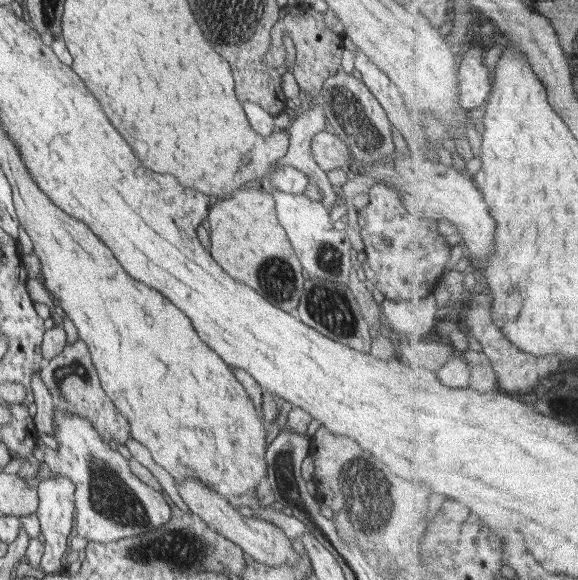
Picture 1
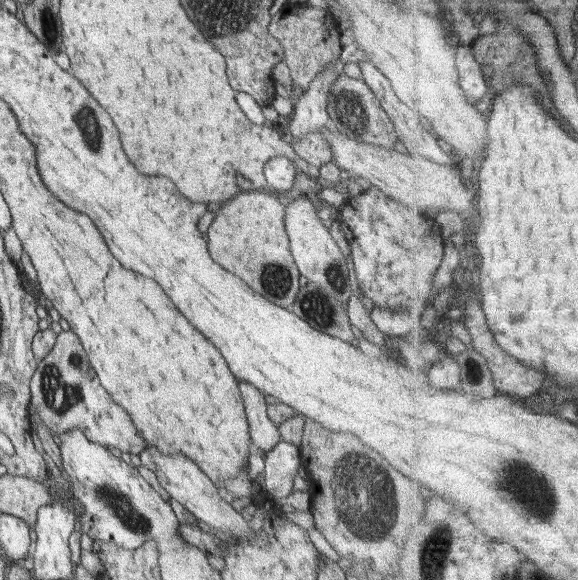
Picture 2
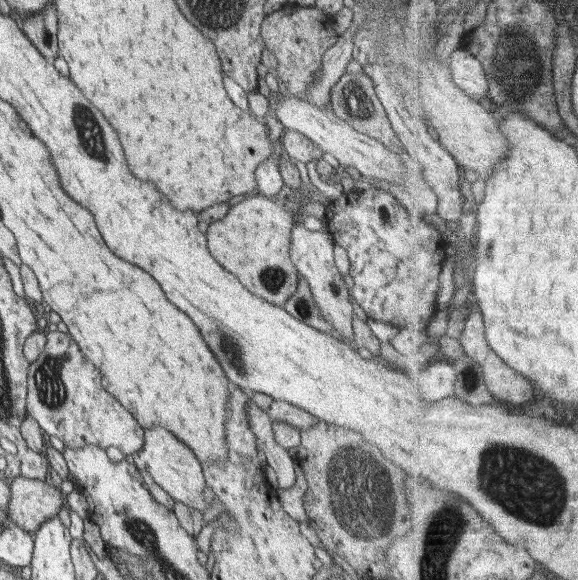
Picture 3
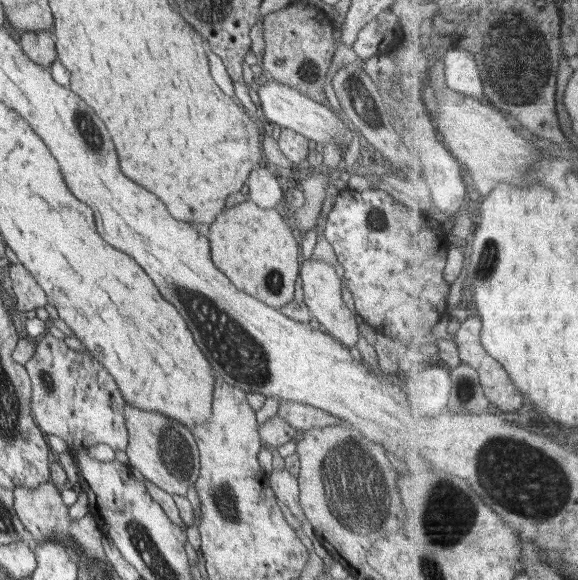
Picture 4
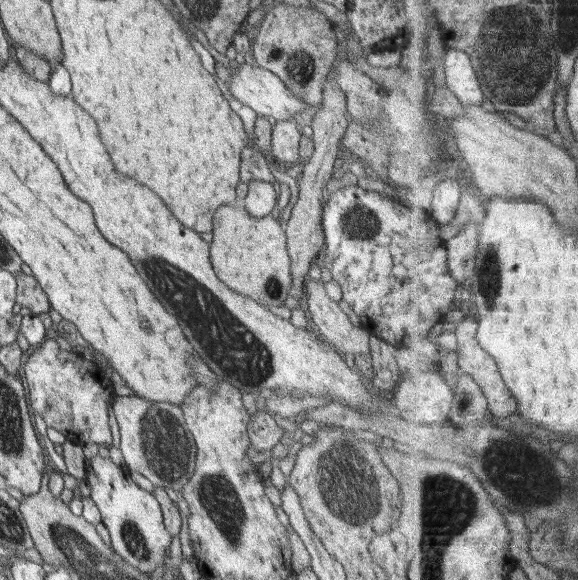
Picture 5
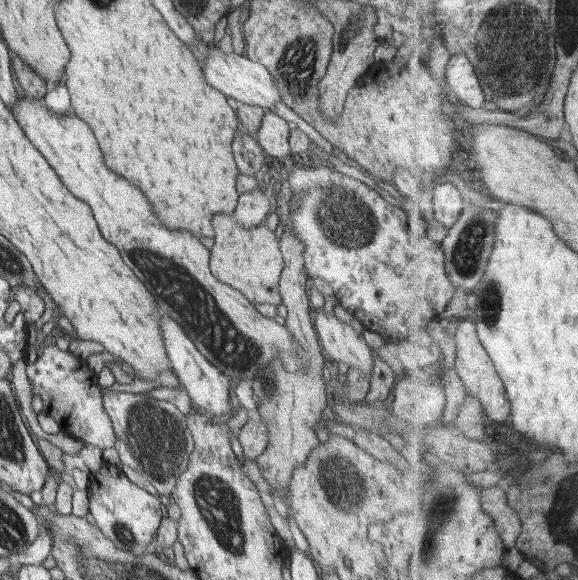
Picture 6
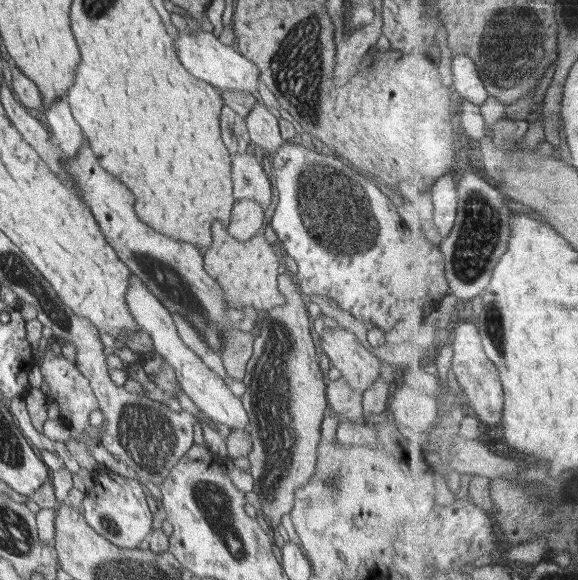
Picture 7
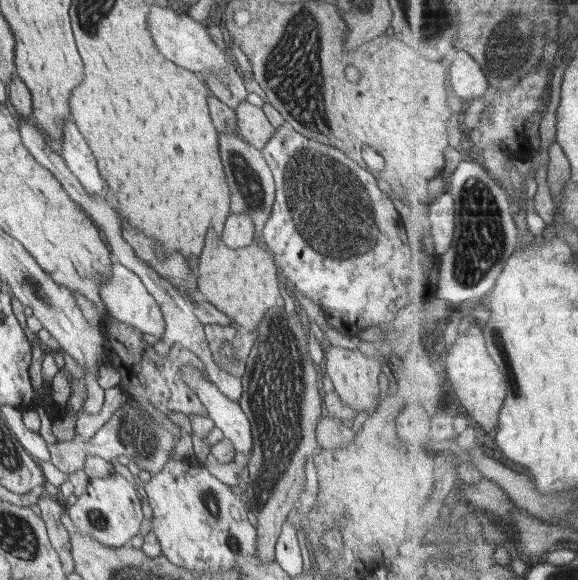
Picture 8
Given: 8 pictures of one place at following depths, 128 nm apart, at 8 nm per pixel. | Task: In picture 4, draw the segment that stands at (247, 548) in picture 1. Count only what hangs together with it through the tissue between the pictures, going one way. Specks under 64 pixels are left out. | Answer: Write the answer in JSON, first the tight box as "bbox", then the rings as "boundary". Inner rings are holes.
{"bbox":[124,402,201,496],"boundary":[[[127,402],[124,418],[129,437],[125,448],[129,460],[127,464],[168,494],[186,496],[188,488],[198,480],[201,469],[199,448],[190,429],[164,415],[146,412]]]}

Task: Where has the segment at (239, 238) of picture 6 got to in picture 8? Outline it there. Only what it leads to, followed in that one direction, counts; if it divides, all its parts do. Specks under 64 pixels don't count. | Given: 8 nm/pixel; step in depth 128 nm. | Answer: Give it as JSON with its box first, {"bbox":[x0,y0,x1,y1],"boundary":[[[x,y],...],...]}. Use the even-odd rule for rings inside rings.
{"bbox":[196,229,285,332],"boundary":[[[212,229],[206,236],[206,244],[200,254],[196,290],[210,304],[223,312],[235,326],[248,332],[259,328],[259,322],[272,308],[285,306],[280,295],[279,270],[273,253],[261,242],[252,243],[242,248],[230,248],[222,242],[221,235]]]}

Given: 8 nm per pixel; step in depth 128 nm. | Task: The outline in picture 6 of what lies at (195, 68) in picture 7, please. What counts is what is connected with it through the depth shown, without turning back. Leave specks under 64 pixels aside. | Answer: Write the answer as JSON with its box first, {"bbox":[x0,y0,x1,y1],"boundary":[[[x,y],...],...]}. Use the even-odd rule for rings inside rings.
{"bbox":[201,43,281,110],"boundary":[[[214,43],[208,44],[208,56],[201,69],[204,73],[204,80],[214,88],[218,89],[227,98],[234,98],[239,104],[261,106],[265,110],[273,110],[276,102],[281,101],[280,93],[274,86],[273,76],[270,71],[256,61],[250,60],[245,54],[226,53],[219,49]]]}

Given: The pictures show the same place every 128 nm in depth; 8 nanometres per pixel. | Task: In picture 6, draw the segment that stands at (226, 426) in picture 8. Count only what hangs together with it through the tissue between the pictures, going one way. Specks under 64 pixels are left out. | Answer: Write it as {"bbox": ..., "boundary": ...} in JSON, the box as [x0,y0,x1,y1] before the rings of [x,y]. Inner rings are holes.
{"bbox":[160,314,231,417],"boundary":[[[162,314],[160,328],[162,328],[162,340],[164,340],[164,348],[166,349],[168,360],[170,360],[170,364],[172,364],[172,368],[183,390],[187,392],[196,406],[207,410],[206,412],[210,412],[212,416],[224,417],[226,413],[230,412],[231,408],[230,397],[228,396],[228,392],[230,392],[228,389],[230,378],[222,374],[216,366],[210,364],[202,356],[190,341],[188,335],[172,318]]]}

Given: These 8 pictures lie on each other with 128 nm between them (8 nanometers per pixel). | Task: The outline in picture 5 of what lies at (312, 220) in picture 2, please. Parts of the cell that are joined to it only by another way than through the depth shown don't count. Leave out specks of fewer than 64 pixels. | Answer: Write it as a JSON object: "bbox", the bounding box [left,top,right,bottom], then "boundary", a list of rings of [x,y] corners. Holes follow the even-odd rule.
{"bbox":[305,277,375,356],"boundary":[[[308,277],[305,295],[308,298],[308,312],[312,322],[318,326],[319,334],[342,356],[369,355],[370,344],[375,340],[368,330],[362,330],[350,322],[339,302],[332,301],[326,294],[325,283]]]}

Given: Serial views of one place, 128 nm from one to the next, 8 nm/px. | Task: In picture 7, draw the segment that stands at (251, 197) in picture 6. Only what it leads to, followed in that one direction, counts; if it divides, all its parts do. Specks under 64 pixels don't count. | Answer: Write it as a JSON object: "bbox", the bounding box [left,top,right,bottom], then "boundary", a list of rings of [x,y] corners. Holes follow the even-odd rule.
{"bbox":[228,199,264,241],"boundary":[[[252,199],[236,201],[233,206],[228,232],[239,241],[252,238],[260,228],[264,220],[264,209]]]}

